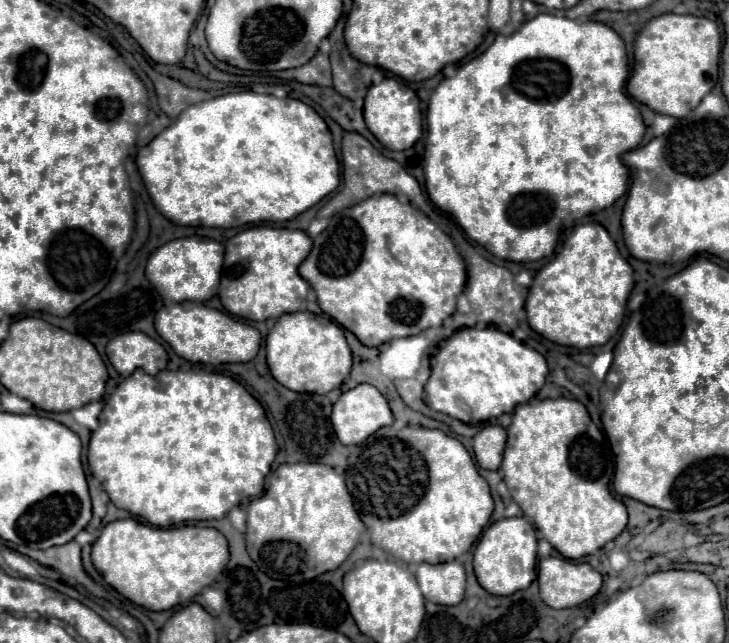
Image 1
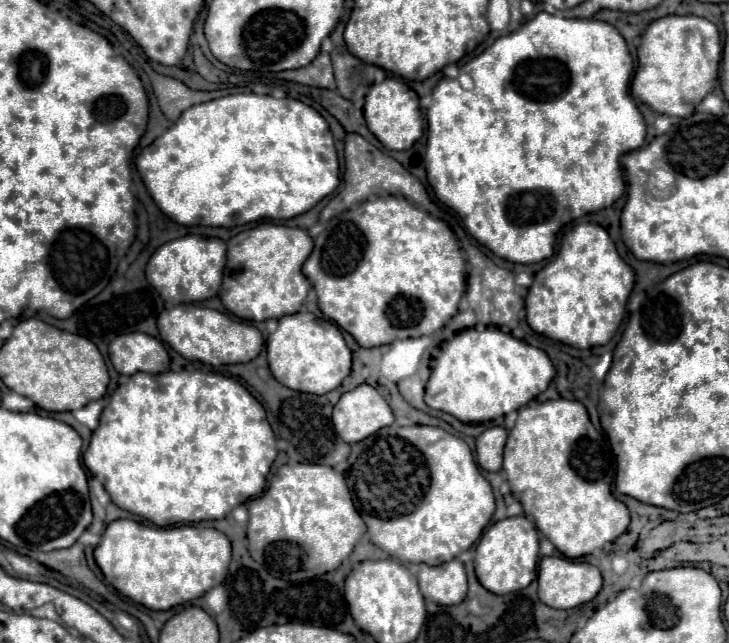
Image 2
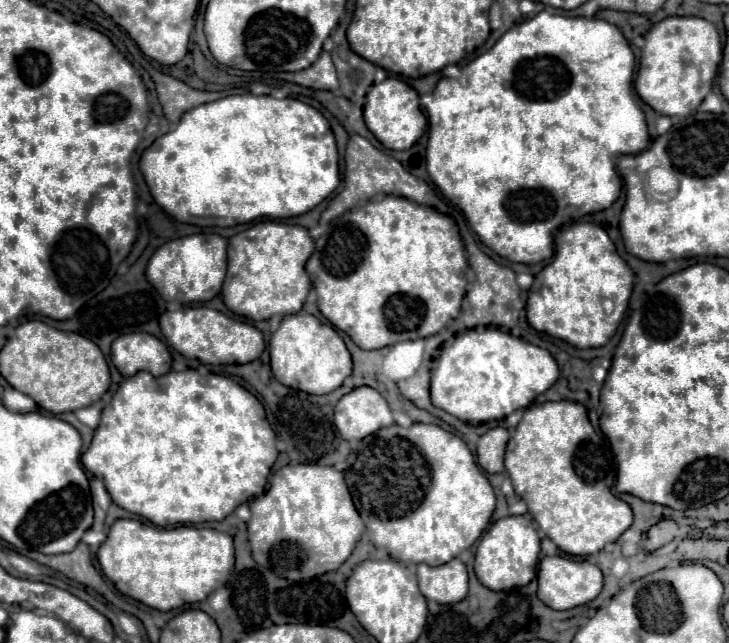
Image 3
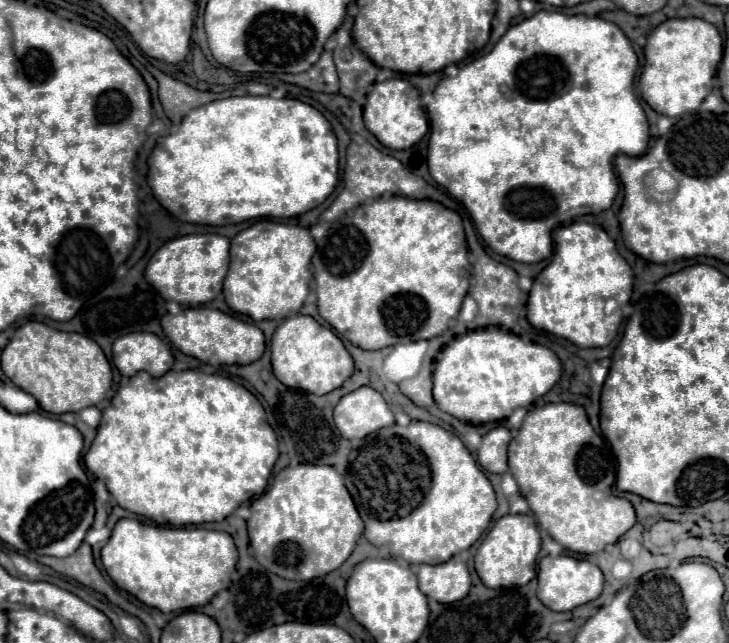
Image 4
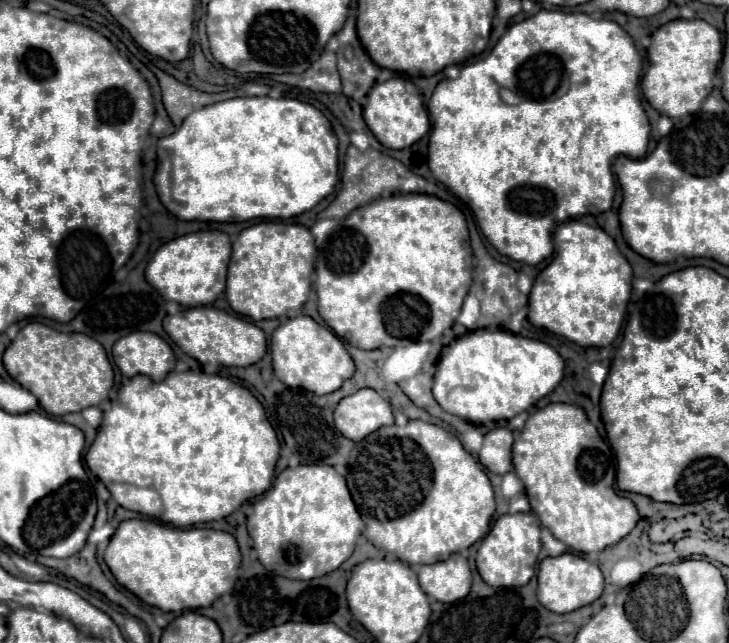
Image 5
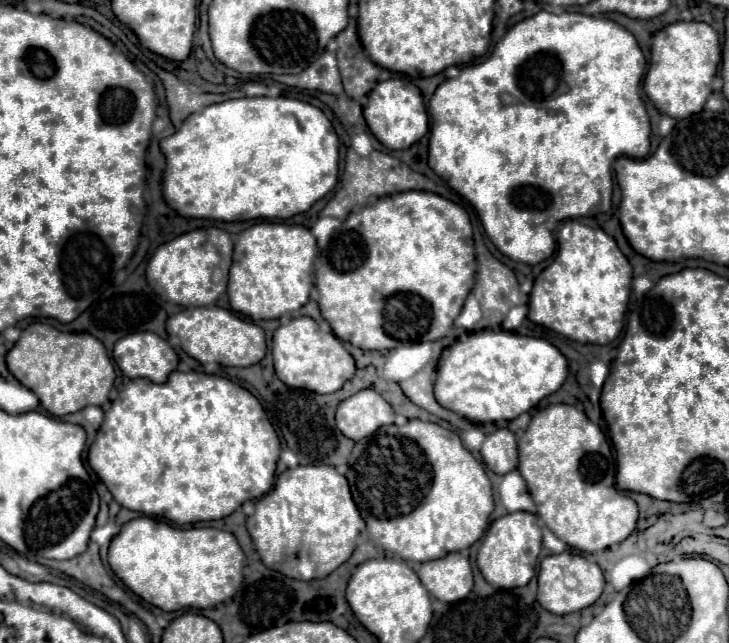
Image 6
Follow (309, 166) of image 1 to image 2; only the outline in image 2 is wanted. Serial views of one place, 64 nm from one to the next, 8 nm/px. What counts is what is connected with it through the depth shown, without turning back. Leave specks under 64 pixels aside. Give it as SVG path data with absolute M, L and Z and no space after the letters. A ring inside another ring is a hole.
M273 86L272 96L250 90L250 94L230 94L184 110L170 130L138 154L136 168L146 190L168 218L184 226L222 228L256 220L285 221L308 212L338 188L338 154L326 120L312 106L286 98L282 86Z

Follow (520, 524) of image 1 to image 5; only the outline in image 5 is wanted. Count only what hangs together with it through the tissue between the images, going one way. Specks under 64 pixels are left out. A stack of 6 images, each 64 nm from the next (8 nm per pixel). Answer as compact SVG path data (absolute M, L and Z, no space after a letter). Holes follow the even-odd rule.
M532 512L504 514L494 522L492 530L482 540L476 554L476 568L488 586L494 586L494 588L524 586L534 576L540 548L542 548L540 524Z

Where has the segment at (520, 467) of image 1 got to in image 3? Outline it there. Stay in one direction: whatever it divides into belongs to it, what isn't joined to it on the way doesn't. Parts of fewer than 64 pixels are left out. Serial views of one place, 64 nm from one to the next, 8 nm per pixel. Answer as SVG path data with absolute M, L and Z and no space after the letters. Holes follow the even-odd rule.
M560 400L528 406L508 440L504 468L538 528L570 556L602 550L632 524L630 506L612 494L616 478L612 448L592 428L586 408L578 402Z

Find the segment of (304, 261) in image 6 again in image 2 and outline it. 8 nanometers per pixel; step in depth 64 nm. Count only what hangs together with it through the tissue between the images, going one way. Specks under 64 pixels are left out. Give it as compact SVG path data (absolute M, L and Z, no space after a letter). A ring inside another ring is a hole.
M273 222L260 223L232 236L228 240L226 270L220 288L220 300L226 310L238 318L254 322L300 312L310 290L310 282L300 268L310 256L312 248L314 242L306 230Z

